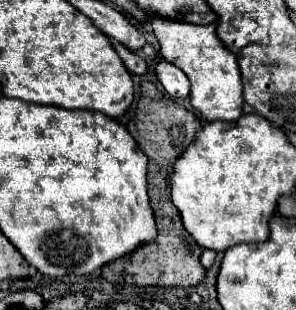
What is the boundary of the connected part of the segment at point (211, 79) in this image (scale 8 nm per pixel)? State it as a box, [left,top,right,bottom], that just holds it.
[153,17,243,121]

